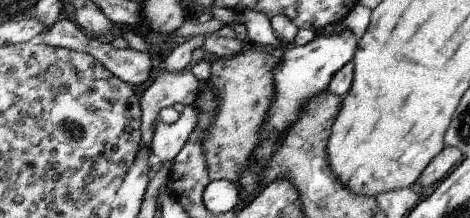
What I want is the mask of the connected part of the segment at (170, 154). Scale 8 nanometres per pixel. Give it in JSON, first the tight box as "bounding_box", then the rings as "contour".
{"bounding_box":[150,105,198,163],"contour":[[[186,105],[178,121],[171,124],[158,117],[150,148],[162,163],[171,162],[173,157],[180,153],[196,126],[198,112],[194,105]]]}

